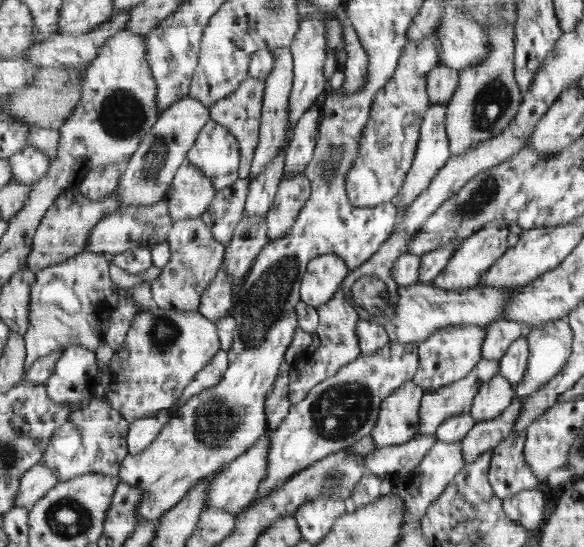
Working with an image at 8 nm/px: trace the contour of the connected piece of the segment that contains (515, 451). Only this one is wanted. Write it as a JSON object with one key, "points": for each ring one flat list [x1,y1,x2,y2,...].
{"points":[[525,432,517,435,508,436,504,438,493,450,493,458,489,462,488,481,493,489,493,493,499,499,506,498,511,494,516,494,521,490,534,489,538,480,535,474,531,473,529,466,524,462,523,444,525,439]]}

